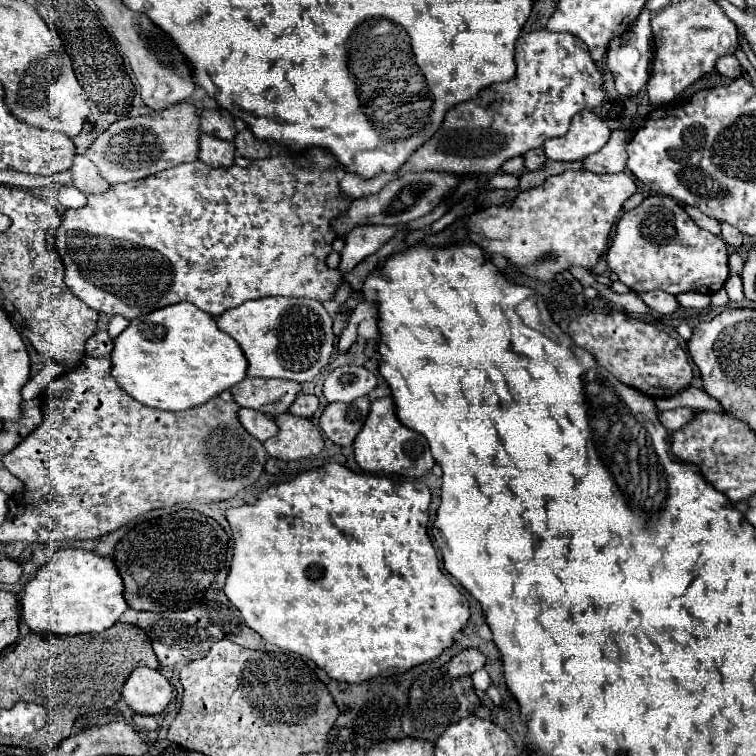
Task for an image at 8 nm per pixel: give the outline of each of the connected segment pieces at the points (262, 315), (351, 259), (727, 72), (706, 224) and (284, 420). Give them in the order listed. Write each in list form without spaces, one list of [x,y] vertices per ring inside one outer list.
[[[263,297],[245,301],[217,317],[217,325],[241,345],[249,361],[249,377],[277,377],[299,383],[313,381],[329,363],[337,345],[337,337],[333,335],[333,317],[323,303],[315,299]]]
[[[365,225],[351,231],[349,237],[345,237],[345,249],[341,251],[341,265],[339,269],[343,273],[351,271],[359,261],[363,261],[367,255],[373,255],[379,247],[383,247],[393,235],[397,227],[383,227],[383,225]]]
[[[725,55],[717,61],[717,71],[723,75],[723,77],[729,77],[729,79],[735,79],[741,75],[741,65],[737,61],[735,55]]]
[[[687,205],[685,211],[689,213],[689,217],[691,217],[701,229],[705,229],[705,231],[709,231],[709,233],[715,233],[715,235],[721,233],[721,227],[719,227],[719,221],[717,221],[717,219],[707,217],[707,215],[701,213],[697,207],[691,207],[691,205]]]
[[[283,413],[275,417],[275,421],[279,425],[279,433],[265,441],[269,457],[297,461],[323,451],[323,435],[313,421],[305,417],[295,417],[291,413]]]

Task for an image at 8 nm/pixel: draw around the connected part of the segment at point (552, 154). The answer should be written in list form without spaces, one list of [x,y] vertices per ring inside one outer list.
[[[579,111],[565,137],[545,141],[545,155],[553,161],[581,161],[599,151],[611,137],[609,125],[593,111]]]

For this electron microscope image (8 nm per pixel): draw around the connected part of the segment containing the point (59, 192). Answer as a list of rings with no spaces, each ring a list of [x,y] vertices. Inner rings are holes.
[[[63,185],[55,189],[55,199],[63,205],[63,207],[83,207],[85,205],[85,195],[75,189],[73,185]]]

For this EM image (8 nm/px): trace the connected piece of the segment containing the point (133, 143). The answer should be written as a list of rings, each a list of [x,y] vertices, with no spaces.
[[[175,103],[151,115],[113,123],[91,143],[91,147],[85,151],[85,157],[97,165],[105,181],[115,185],[149,177],[157,171],[175,167],[179,163],[195,161],[197,143],[199,143],[197,109],[191,103]]]

